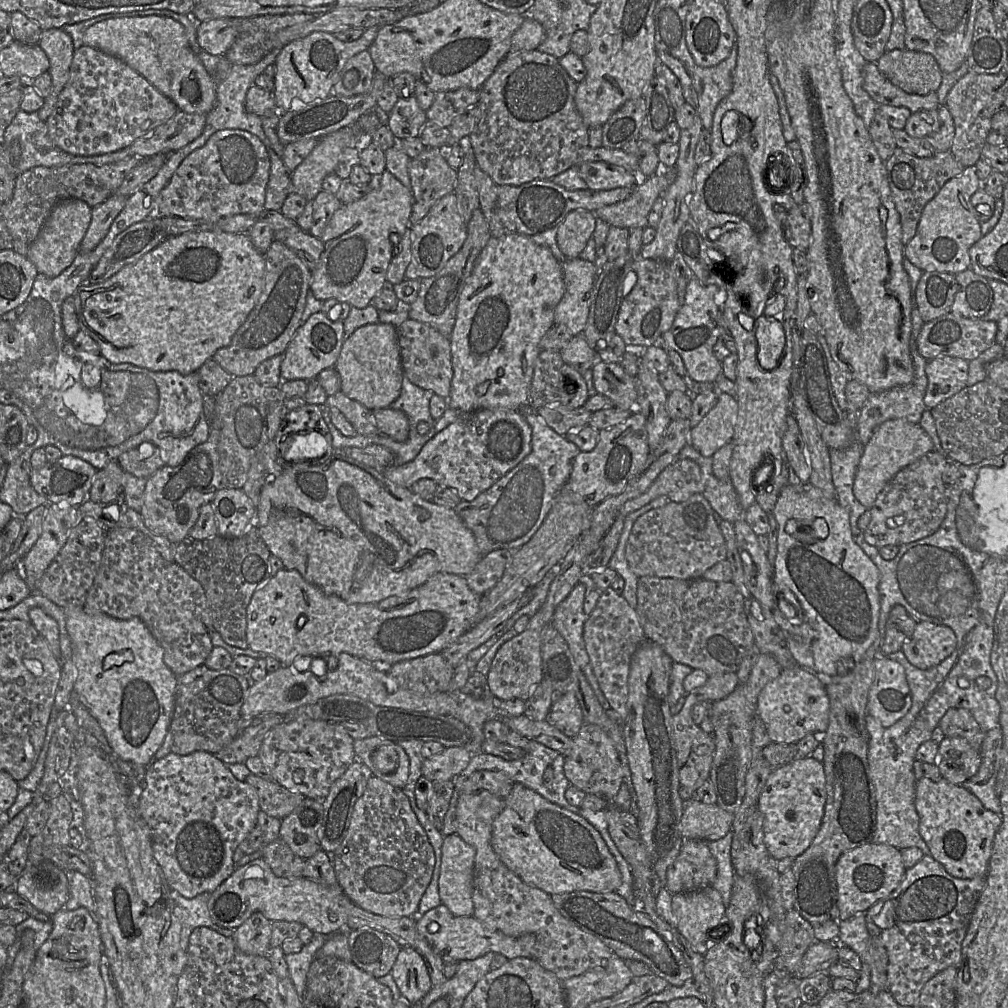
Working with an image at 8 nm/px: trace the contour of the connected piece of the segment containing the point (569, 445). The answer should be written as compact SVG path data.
M525 405L518 410L525 416L532 429L531 452L517 466L497 480L489 489L480 493L474 500L461 500L454 508L457 515L474 534L482 556L498 549L516 550L531 539L551 510L558 493L567 482L573 460L580 452L574 443L550 428L544 419L535 413L536 409L538 408Z

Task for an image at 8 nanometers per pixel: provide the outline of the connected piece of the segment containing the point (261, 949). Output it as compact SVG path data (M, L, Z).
M254 912L234 930L232 938L245 954L268 956L270 953L271 921L260 912Z

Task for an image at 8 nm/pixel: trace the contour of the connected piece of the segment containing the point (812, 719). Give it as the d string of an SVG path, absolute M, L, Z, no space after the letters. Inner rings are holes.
M800 666L783 669L780 675L770 681L760 692L757 714L763 721L773 742L796 744L808 734L816 735L816 737L821 736L829 725L830 700L826 685L813 672Z

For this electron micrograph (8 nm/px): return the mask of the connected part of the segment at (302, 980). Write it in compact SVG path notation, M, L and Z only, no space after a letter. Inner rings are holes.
M314 933L309 944L302 947L301 951L285 955L289 977L296 989L297 995L303 1003L306 989L306 976L316 952L328 941L333 934Z

